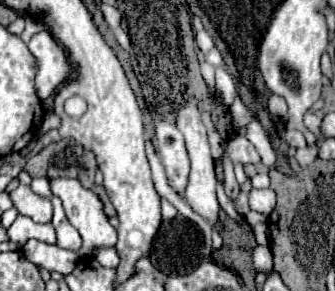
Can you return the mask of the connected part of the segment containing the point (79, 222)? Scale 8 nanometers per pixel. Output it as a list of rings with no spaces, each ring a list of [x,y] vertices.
[[[69,177],[49,179],[49,185],[51,185],[51,193],[61,199],[67,219],[71,221],[71,225],[79,231],[79,235],[83,239],[83,247],[79,251],[79,257],[91,255],[91,249],[95,249],[95,247],[111,247],[111,245],[115,245],[117,231],[115,231],[115,227],[111,227],[107,215],[103,213],[103,201],[91,189],[85,189],[79,179],[69,179]]]

